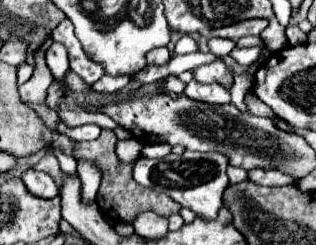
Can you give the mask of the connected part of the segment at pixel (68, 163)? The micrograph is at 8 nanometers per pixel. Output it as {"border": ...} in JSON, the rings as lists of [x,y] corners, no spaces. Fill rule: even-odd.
{"border":[[[53,150],[53,154],[57,156],[57,160],[59,160],[59,164],[61,164],[61,170],[63,170],[65,174],[69,174],[69,176],[77,176],[77,162],[75,162],[73,158],[61,154],[61,150]]]}

